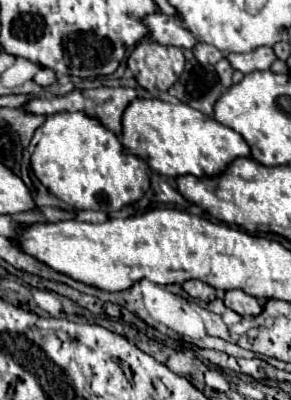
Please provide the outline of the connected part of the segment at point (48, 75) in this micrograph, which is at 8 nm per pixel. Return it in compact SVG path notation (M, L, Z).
M39 69L39 71L37 71L37 75L33 77L33 81L35 81L37 85L41 85L41 87L47 87L47 85L55 83L55 81L57 81L57 77L55 77L55 73L53 73L51 69Z

